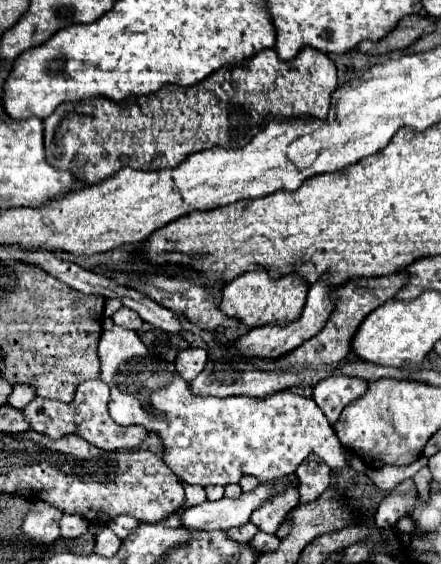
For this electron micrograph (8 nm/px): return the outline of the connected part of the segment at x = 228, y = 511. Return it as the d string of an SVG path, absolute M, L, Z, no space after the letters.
M296 474L282 476L278 480L268 482L268 486L262 482L252 492L242 492L238 498L222 498L216 502L202 502L194 508L184 510L182 520L184 526L190 530L230 530L236 526L242 526L248 522L250 514L266 504L274 494L284 492L288 486L298 486L300 480Z

